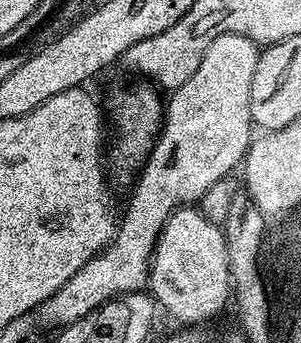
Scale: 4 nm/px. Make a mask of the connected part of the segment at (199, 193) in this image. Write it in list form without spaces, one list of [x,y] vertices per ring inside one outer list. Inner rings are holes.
[[[224,33],[219,35],[203,51],[203,59],[199,67],[183,83],[183,87],[172,90],[170,99],[164,106],[163,124],[157,134],[149,158],[136,174],[137,186],[129,197],[129,206],[124,206],[123,216],[119,221],[116,236],[102,253],[97,253],[83,265],[59,291],[55,291],[39,306],[39,314],[45,321],[58,321],[64,327],[83,319],[91,311],[95,311],[105,301],[120,297],[123,293],[140,293],[149,283],[149,266],[153,260],[153,249],[157,246],[159,235],[163,231],[163,223],[177,209],[184,209],[200,202],[207,187],[215,187],[215,183],[226,180],[233,168],[240,166],[245,160],[245,152],[255,136],[255,126],[251,115],[251,78],[255,75],[255,63],[259,46],[256,41],[243,35]]]

